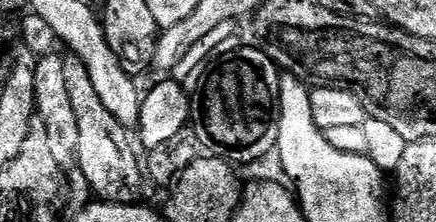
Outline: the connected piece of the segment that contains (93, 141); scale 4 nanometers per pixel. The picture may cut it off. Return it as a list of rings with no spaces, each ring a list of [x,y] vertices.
[[[68,52],[63,55],[62,72],[66,76],[66,89],[70,94],[70,108],[74,108],[74,117],[78,120],[78,148],[75,165],[82,176],[86,176],[89,191],[99,201],[136,204],[144,194],[146,174],[142,169],[142,158],[136,155],[132,147],[134,138],[129,127],[114,120],[114,115],[102,104],[94,83],[90,80],[90,72],[86,72],[86,64]]]

